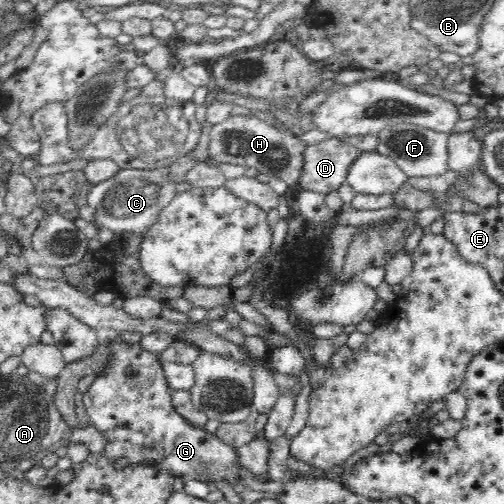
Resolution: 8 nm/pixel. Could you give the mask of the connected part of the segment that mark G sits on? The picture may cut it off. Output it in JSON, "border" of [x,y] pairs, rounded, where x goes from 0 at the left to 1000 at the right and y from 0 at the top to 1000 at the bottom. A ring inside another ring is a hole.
{"border":[[[240,671],[218,675],[226,706],[210,744],[194,744],[192,754],[163,784],[165,804],[177,821],[177,837],[210,867],[214,881],[206,903],[226,915],[248,907],[258,921],[290,921],[325,931],[345,946],[395,948],[409,942],[409,952],[444,950],[456,964],[474,970],[476,925],[470,921],[470,899],[454,881],[437,873],[427,859],[389,849],[369,837],[339,804],[335,770],[325,752],[325,736],[317,724],[317,702],[302,702],[278,690],[276,679],[256,683]]]}

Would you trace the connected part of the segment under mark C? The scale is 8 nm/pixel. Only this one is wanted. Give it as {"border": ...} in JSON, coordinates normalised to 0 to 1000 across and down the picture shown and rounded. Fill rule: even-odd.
{"border":[[[331,331],[313,337],[240,335],[226,353],[185,367],[173,405],[188,415],[187,444],[228,464],[286,468],[294,448],[310,440],[317,415],[353,383],[349,361],[331,355]]]}

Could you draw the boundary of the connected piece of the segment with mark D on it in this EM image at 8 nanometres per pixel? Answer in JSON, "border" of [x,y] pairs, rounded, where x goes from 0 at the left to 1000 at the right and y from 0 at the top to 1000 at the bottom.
{"border":[[[667,270],[603,298],[603,333],[583,377],[637,383],[669,379],[688,361],[694,329],[718,310],[704,290],[679,282]]]}

